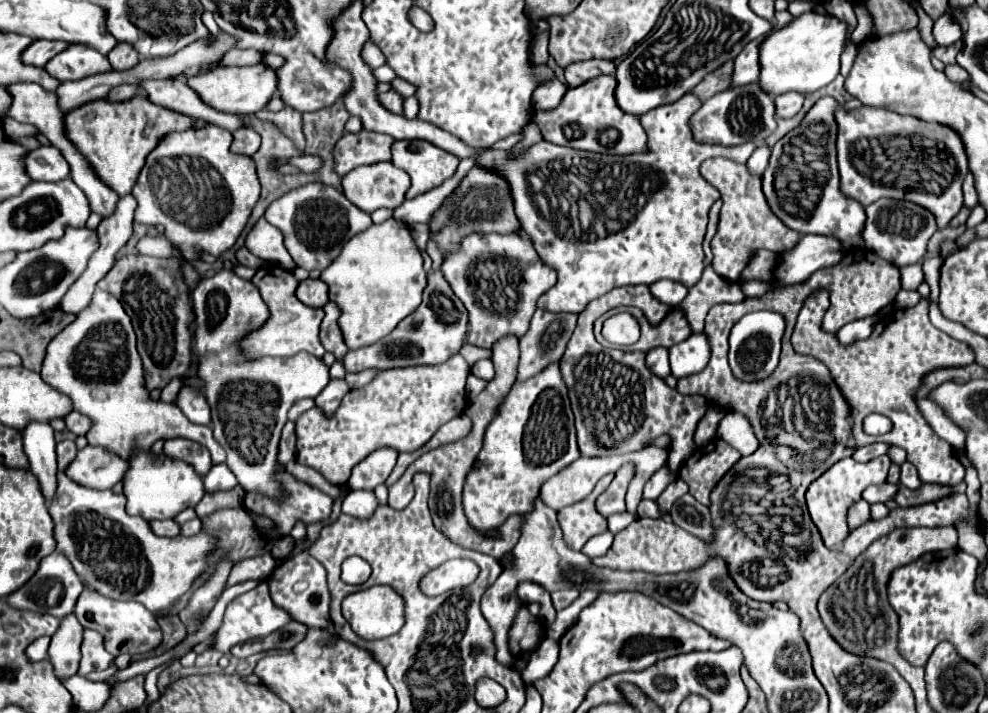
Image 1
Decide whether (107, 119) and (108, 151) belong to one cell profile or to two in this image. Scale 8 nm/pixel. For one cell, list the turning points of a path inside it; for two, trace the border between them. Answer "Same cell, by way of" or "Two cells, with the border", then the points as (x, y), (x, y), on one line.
Same cell, by way of (105, 151)

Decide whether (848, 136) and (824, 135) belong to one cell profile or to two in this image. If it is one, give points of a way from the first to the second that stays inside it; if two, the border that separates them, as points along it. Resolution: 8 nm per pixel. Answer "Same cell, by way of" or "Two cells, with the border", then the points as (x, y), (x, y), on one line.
Two cells, with the border (839, 105), (835, 112), (835, 120), (837, 121), (838, 126), (838, 134), (836, 139), (836, 155), (838, 162), (838, 171), (840, 174), (841, 191)

